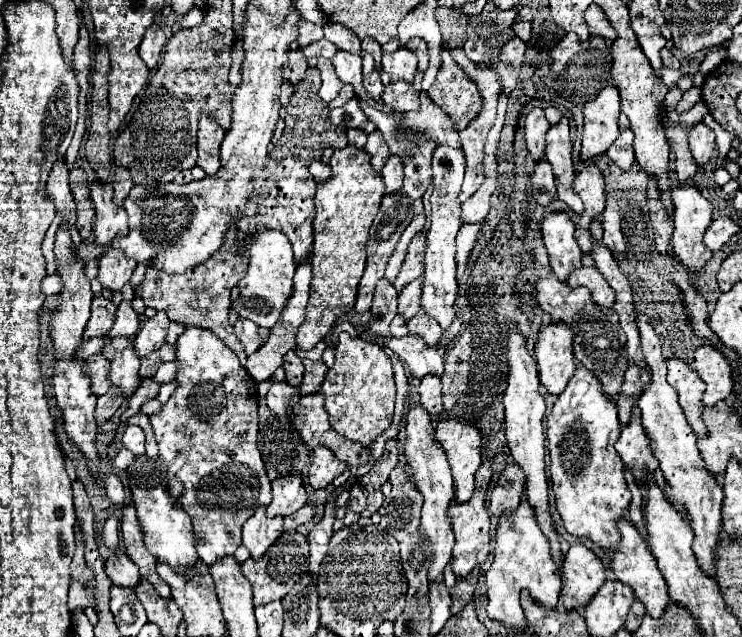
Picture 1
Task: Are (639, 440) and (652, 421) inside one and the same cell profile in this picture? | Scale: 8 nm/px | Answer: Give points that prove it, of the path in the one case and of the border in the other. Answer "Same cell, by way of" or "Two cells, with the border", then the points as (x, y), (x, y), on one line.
Two cells, with the border (636, 406), (640, 409), (643, 427), (650, 435), (652, 448), (654, 448), (654, 452), (659, 460), (659, 467), (665, 482), (664, 490)

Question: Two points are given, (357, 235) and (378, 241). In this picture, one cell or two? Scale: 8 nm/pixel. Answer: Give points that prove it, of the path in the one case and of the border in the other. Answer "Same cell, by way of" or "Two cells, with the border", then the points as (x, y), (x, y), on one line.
Two cells, with the border (353, 313), (356, 292), (366, 267), (366, 244), (369, 240), (369, 231), (379, 212), (381, 201), (386, 194)

